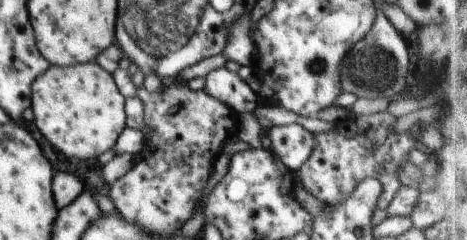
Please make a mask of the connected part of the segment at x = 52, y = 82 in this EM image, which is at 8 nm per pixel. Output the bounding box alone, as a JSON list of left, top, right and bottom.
[31,61,127,159]

